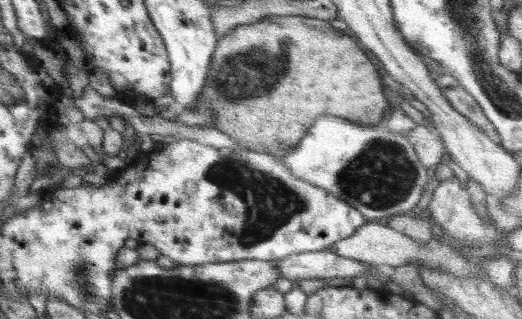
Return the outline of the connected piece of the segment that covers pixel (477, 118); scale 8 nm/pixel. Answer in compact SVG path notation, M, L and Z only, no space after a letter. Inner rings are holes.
M457 85L442 89L445 100L449 100L451 106L460 112L467 120L470 120L480 128L493 142L501 144L501 137L495 130L493 123L484 115L479 104L473 96L463 87Z

